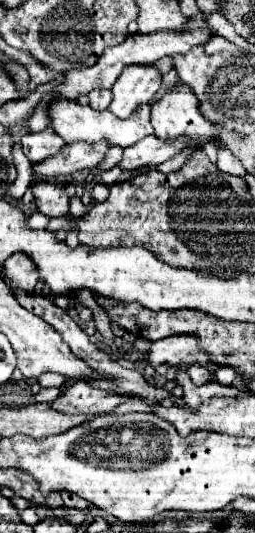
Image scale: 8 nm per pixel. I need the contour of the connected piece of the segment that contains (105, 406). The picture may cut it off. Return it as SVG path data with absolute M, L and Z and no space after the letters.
M85 380L61 390L61 394L51 402L51 406L63 414L101 414L111 412L121 404L121 398L109 394L101 388L93 388Z

